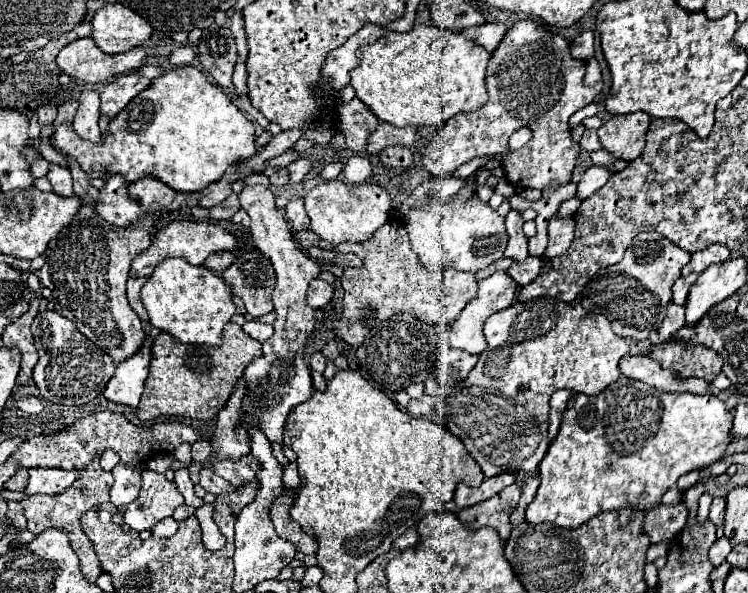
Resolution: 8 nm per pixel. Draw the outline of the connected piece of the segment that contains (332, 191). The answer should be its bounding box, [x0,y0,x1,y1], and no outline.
[304,180,392,244]

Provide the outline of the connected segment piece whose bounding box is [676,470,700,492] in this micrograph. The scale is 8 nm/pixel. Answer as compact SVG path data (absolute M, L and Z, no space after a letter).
M694 470L694 472L690 472L690 474L684 474L684 476L676 482L676 486L678 486L678 490L680 490L680 492L686 492L686 490L688 490L688 488L692 488L698 480L700 480L700 472L698 472L698 470Z

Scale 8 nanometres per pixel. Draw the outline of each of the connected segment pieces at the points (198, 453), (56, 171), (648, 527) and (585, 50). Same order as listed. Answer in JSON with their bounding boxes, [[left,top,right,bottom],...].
[[192,440,212,464],[46,162,72,196],[644,502,688,544],[570,32,594,60]]

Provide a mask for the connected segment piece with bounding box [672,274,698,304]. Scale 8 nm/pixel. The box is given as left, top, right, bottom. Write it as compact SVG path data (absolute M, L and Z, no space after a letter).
M696 274L692 276L686 276L686 278L678 278L672 286L672 302L674 304L684 304L686 302L686 294L688 294L688 288L696 282Z

